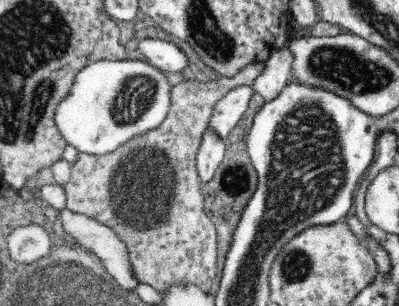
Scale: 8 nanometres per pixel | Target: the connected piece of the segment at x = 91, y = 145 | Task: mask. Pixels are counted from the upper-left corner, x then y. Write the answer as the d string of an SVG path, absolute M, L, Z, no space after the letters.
M99 59L76 74L71 90L58 102L53 116L55 129L78 153L101 157L165 120L171 104L169 88L165 76L147 62Z

